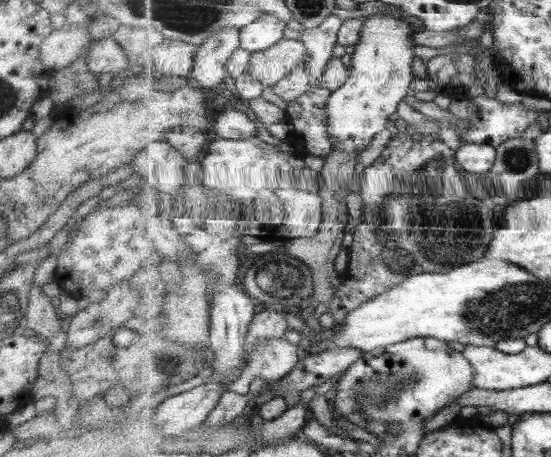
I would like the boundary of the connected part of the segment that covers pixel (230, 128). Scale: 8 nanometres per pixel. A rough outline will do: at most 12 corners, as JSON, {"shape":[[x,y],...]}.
{"shape":[[223,108],[216,117],[219,139],[256,138],[258,122]]}

